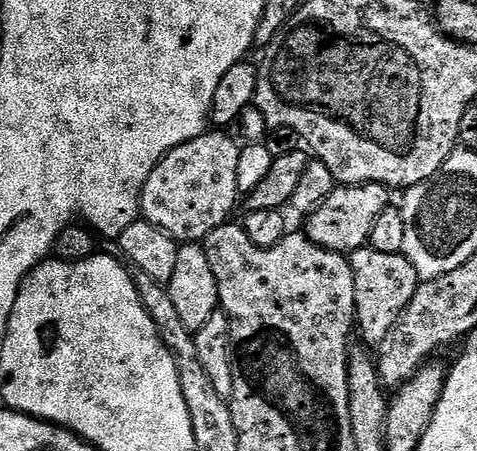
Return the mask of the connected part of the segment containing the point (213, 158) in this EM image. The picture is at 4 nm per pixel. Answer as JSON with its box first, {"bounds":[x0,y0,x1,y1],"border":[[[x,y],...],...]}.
{"bounds":[139,131,241,243],"border":[[[208,131],[166,153],[143,188],[139,204],[142,220],[153,223],[153,227],[165,231],[180,243],[202,242],[217,227],[228,224],[230,217],[227,216],[234,211],[235,200],[241,197],[237,187],[237,162],[241,160],[241,145],[227,133],[230,132]]]}

